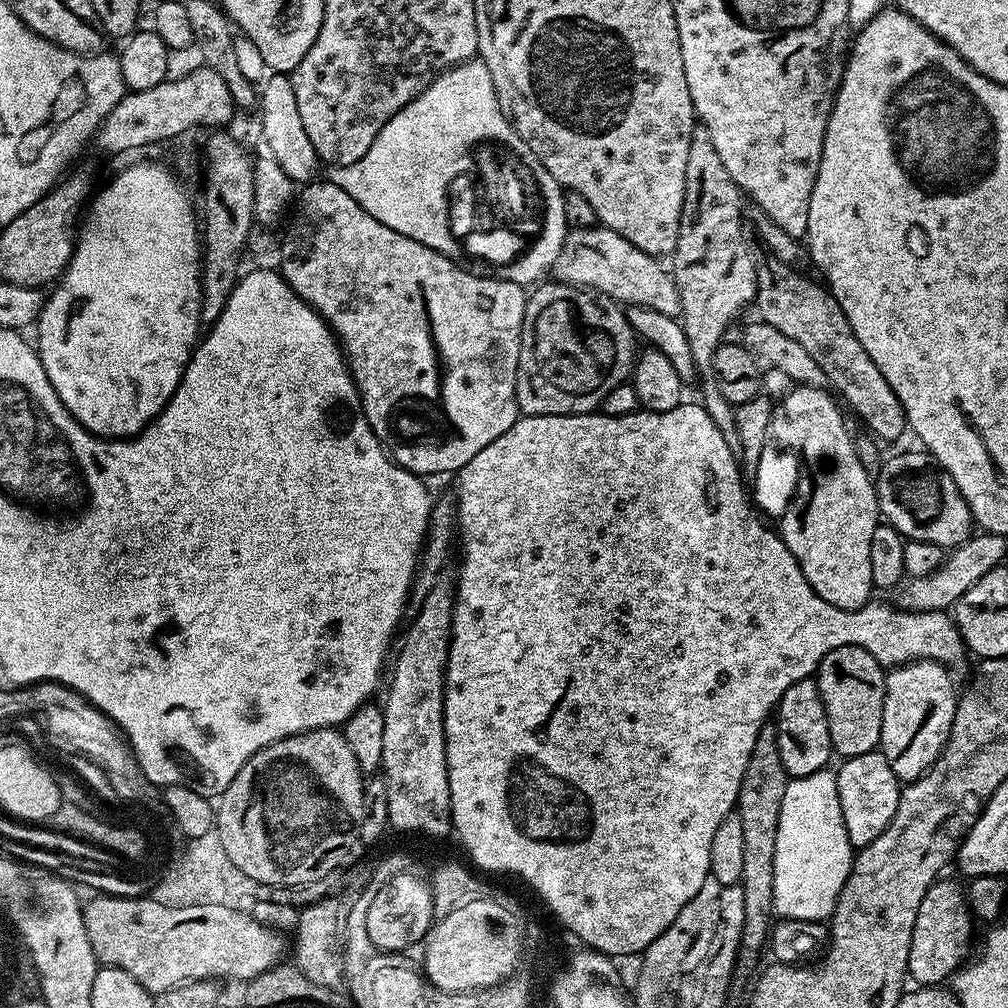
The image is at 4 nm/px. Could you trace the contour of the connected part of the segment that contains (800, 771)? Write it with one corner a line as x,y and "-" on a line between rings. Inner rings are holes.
815,679
794,682
794,686
790,686
786,694
782,694
779,704
776,705
774,725
778,753
789,777
809,776
815,772
825,771
829,767
828,759
833,759
834,756
830,742
830,726
826,722
822,694

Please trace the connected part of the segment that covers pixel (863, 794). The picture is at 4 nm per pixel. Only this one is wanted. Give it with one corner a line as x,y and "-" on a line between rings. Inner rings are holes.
879,750
849,756
841,764
844,765
837,767
835,774
842,818
853,849
859,850
870,846
870,842
874,842
874,838
878,838
878,834
882,834
882,830
890,826
894,810
898,810
902,784
896,779
890,763

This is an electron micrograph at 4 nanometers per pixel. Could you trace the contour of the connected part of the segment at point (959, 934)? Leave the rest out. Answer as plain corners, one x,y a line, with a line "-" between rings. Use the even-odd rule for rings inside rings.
937,880
922,898
914,933
911,934
908,974
919,987
937,987
949,981
967,961
972,942
974,917
968,908
967,895
952,882

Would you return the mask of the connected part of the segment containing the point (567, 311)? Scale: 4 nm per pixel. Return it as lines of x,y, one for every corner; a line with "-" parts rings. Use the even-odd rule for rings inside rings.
548,283
533,287
524,301
516,406
525,416
586,416
599,409
602,398
606,398
614,386
631,377
638,359
638,337
626,319
625,309
609,296
574,284

